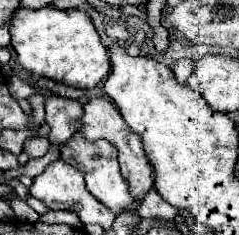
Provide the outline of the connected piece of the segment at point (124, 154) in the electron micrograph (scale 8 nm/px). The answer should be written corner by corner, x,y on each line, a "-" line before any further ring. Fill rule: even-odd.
91,98
85,106
85,114
81,116
81,126
79,126
79,134
83,134
85,140
89,142
95,142
99,138
105,138
109,140
111,144
115,144
119,148
119,164
121,164
121,174
123,178
127,180
129,184
129,192
133,196
135,202
141,202
145,198
145,194
151,190
153,186
153,178
151,178
151,166
145,158
145,152
143,152
143,146
141,146
141,138
127,126
127,122
123,120
123,116
113,108
113,104
105,98

